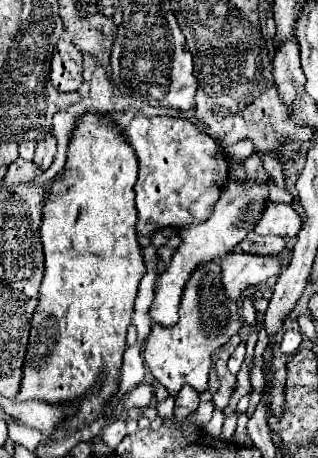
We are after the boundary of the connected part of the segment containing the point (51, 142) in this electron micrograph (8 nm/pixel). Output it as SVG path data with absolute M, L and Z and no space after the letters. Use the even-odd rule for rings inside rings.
M50 134L42 142L38 142L36 154L34 154L34 160L32 162L36 166L40 166L40 170L48 170L50 164L54 162L54 156L56 156L56 138Z

